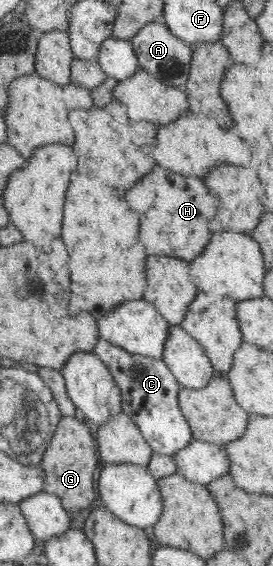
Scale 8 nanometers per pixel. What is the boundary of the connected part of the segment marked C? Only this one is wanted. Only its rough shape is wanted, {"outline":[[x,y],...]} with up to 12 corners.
{"outline":[[97,338],[121,411],[153,452],[192,433],[163,360]]}

